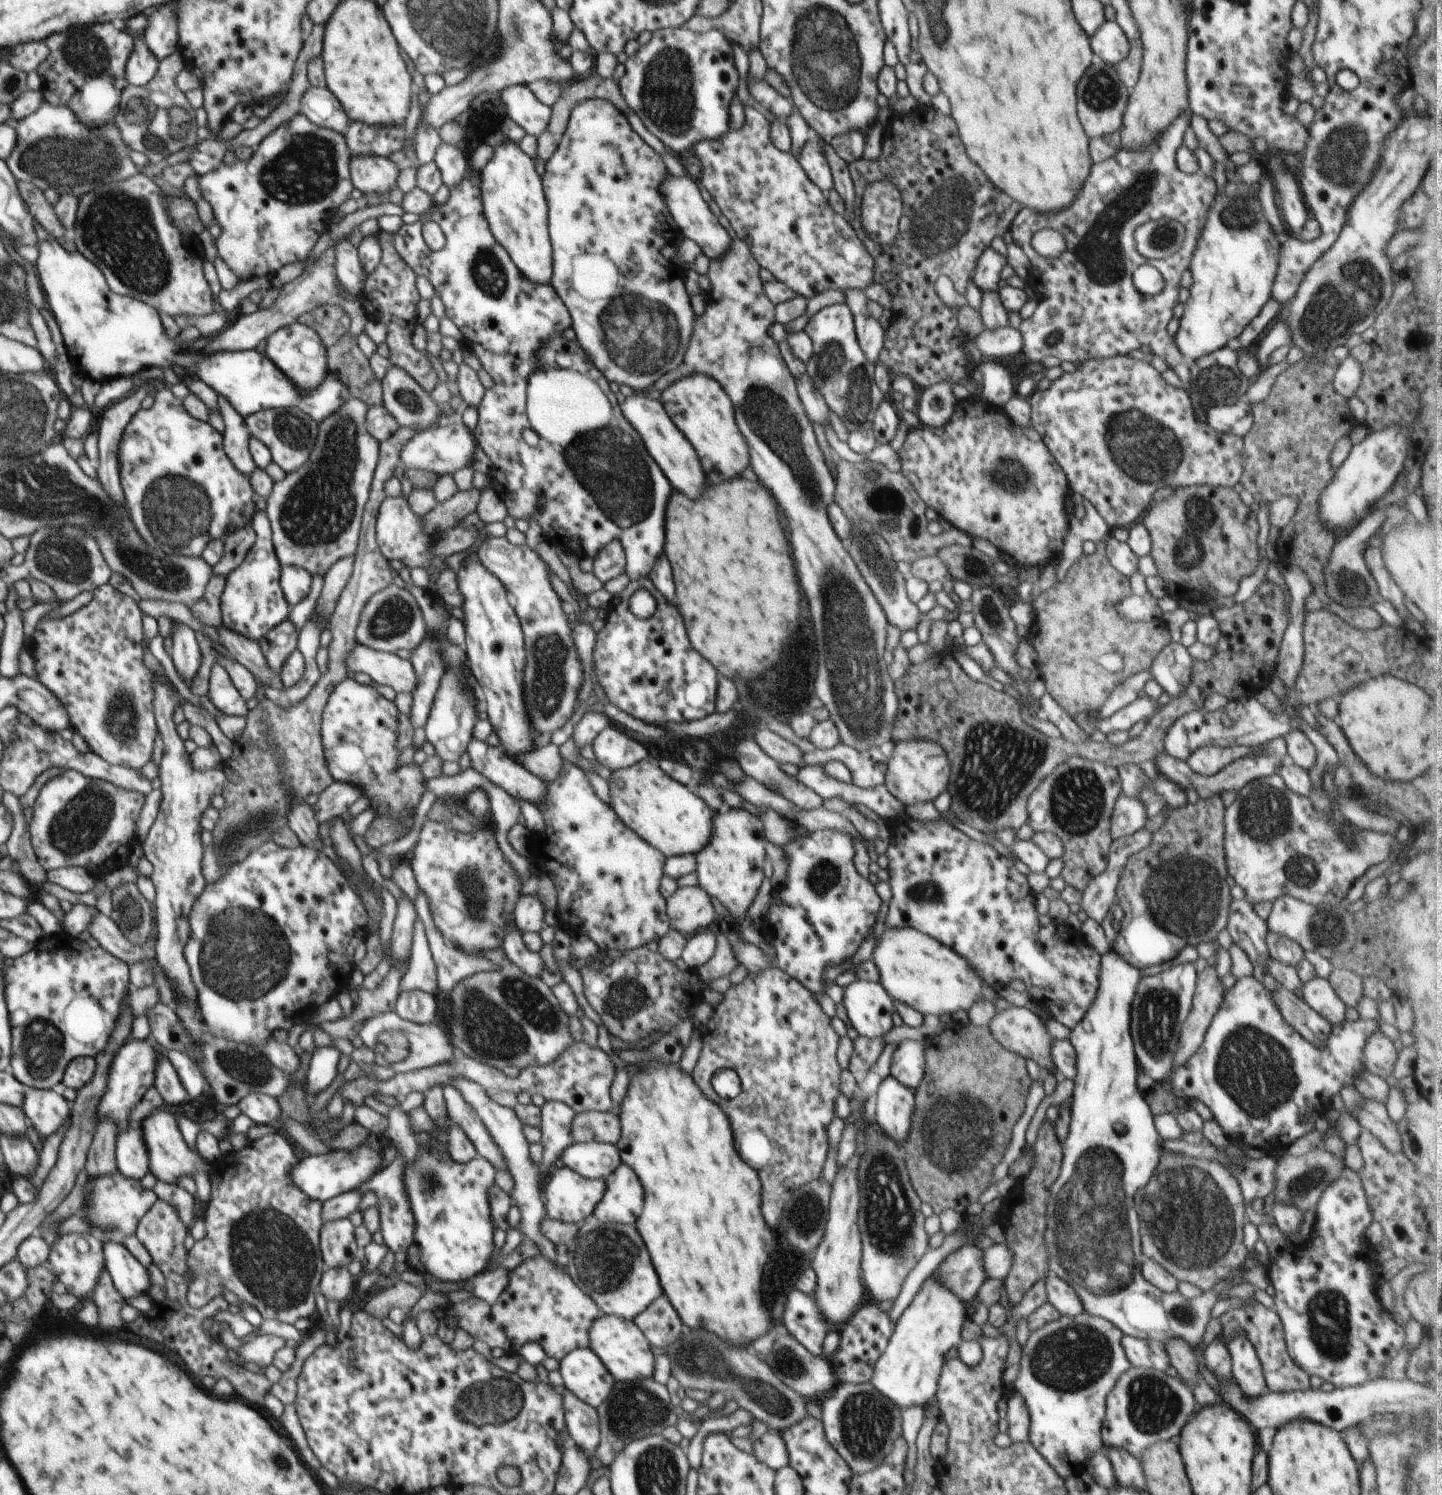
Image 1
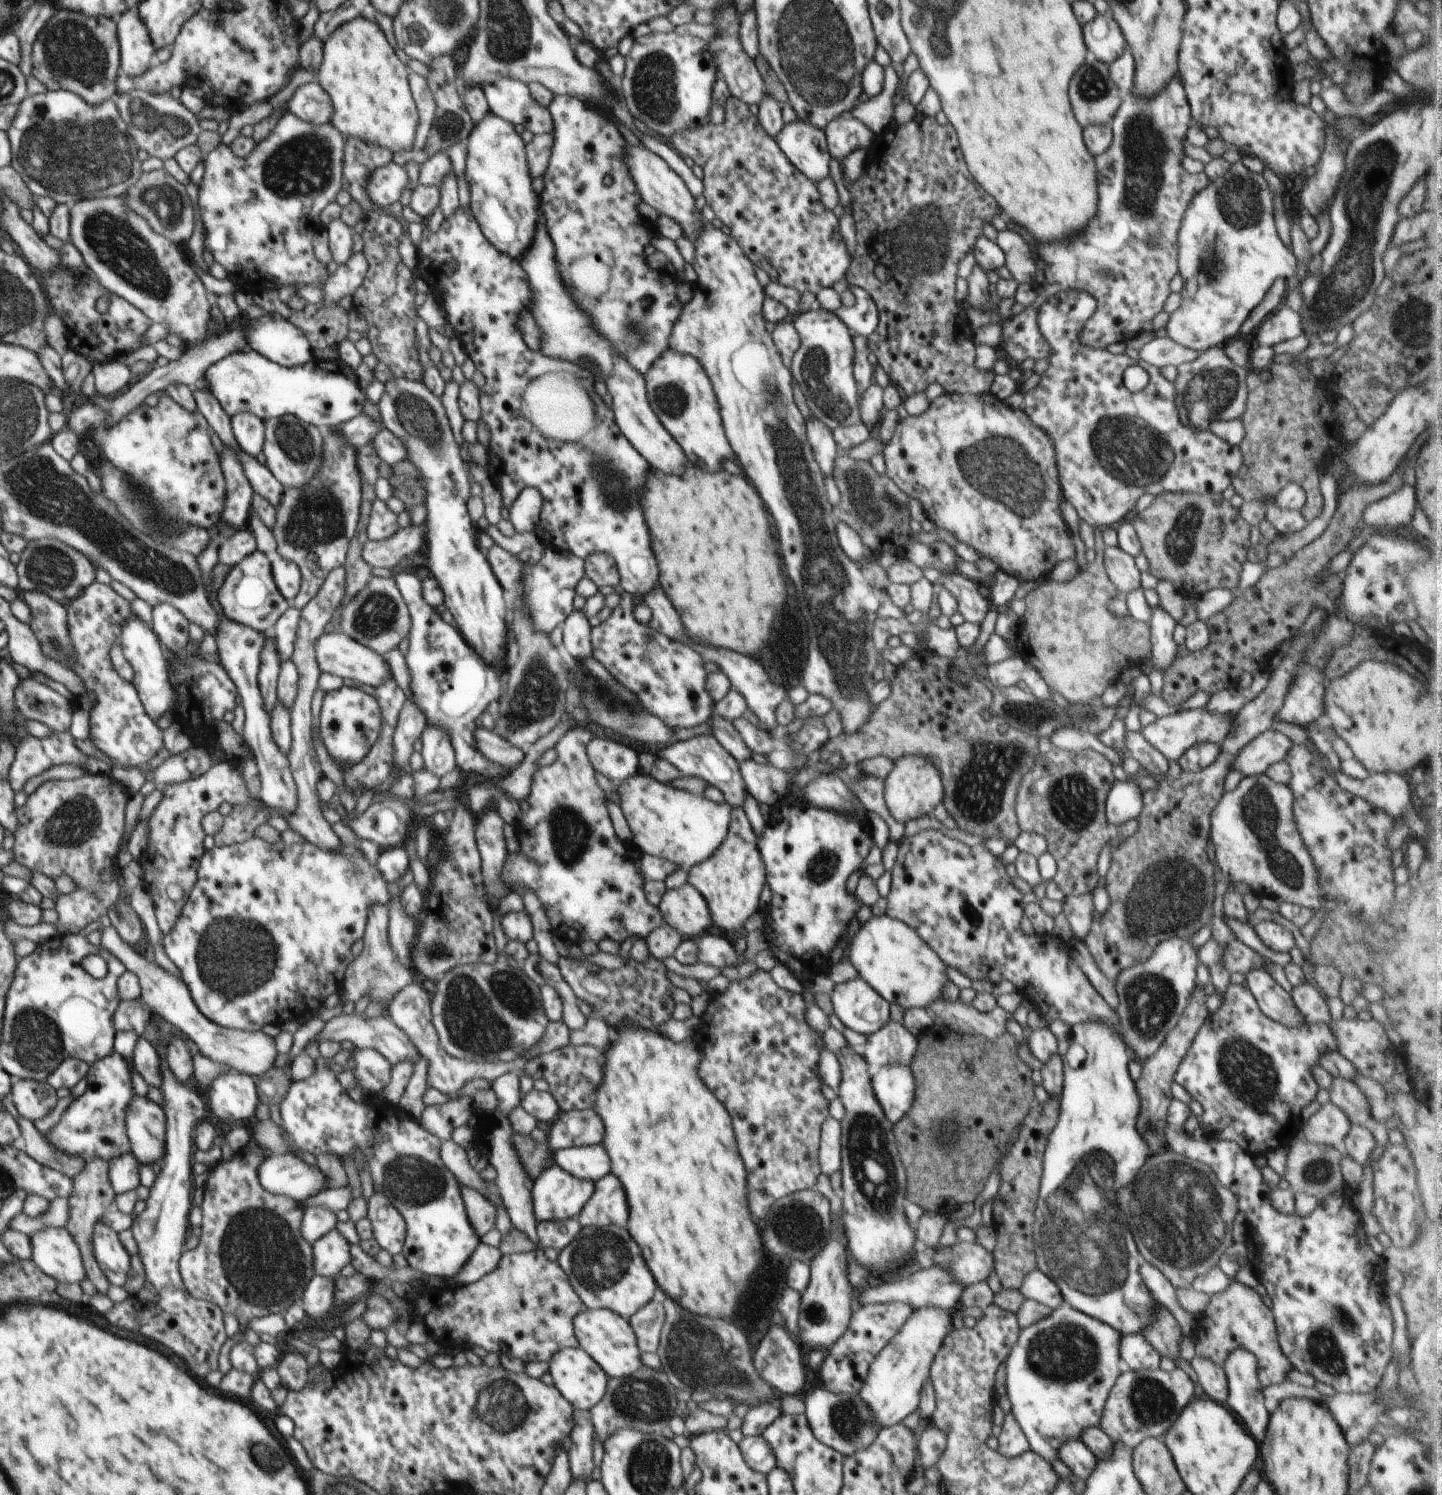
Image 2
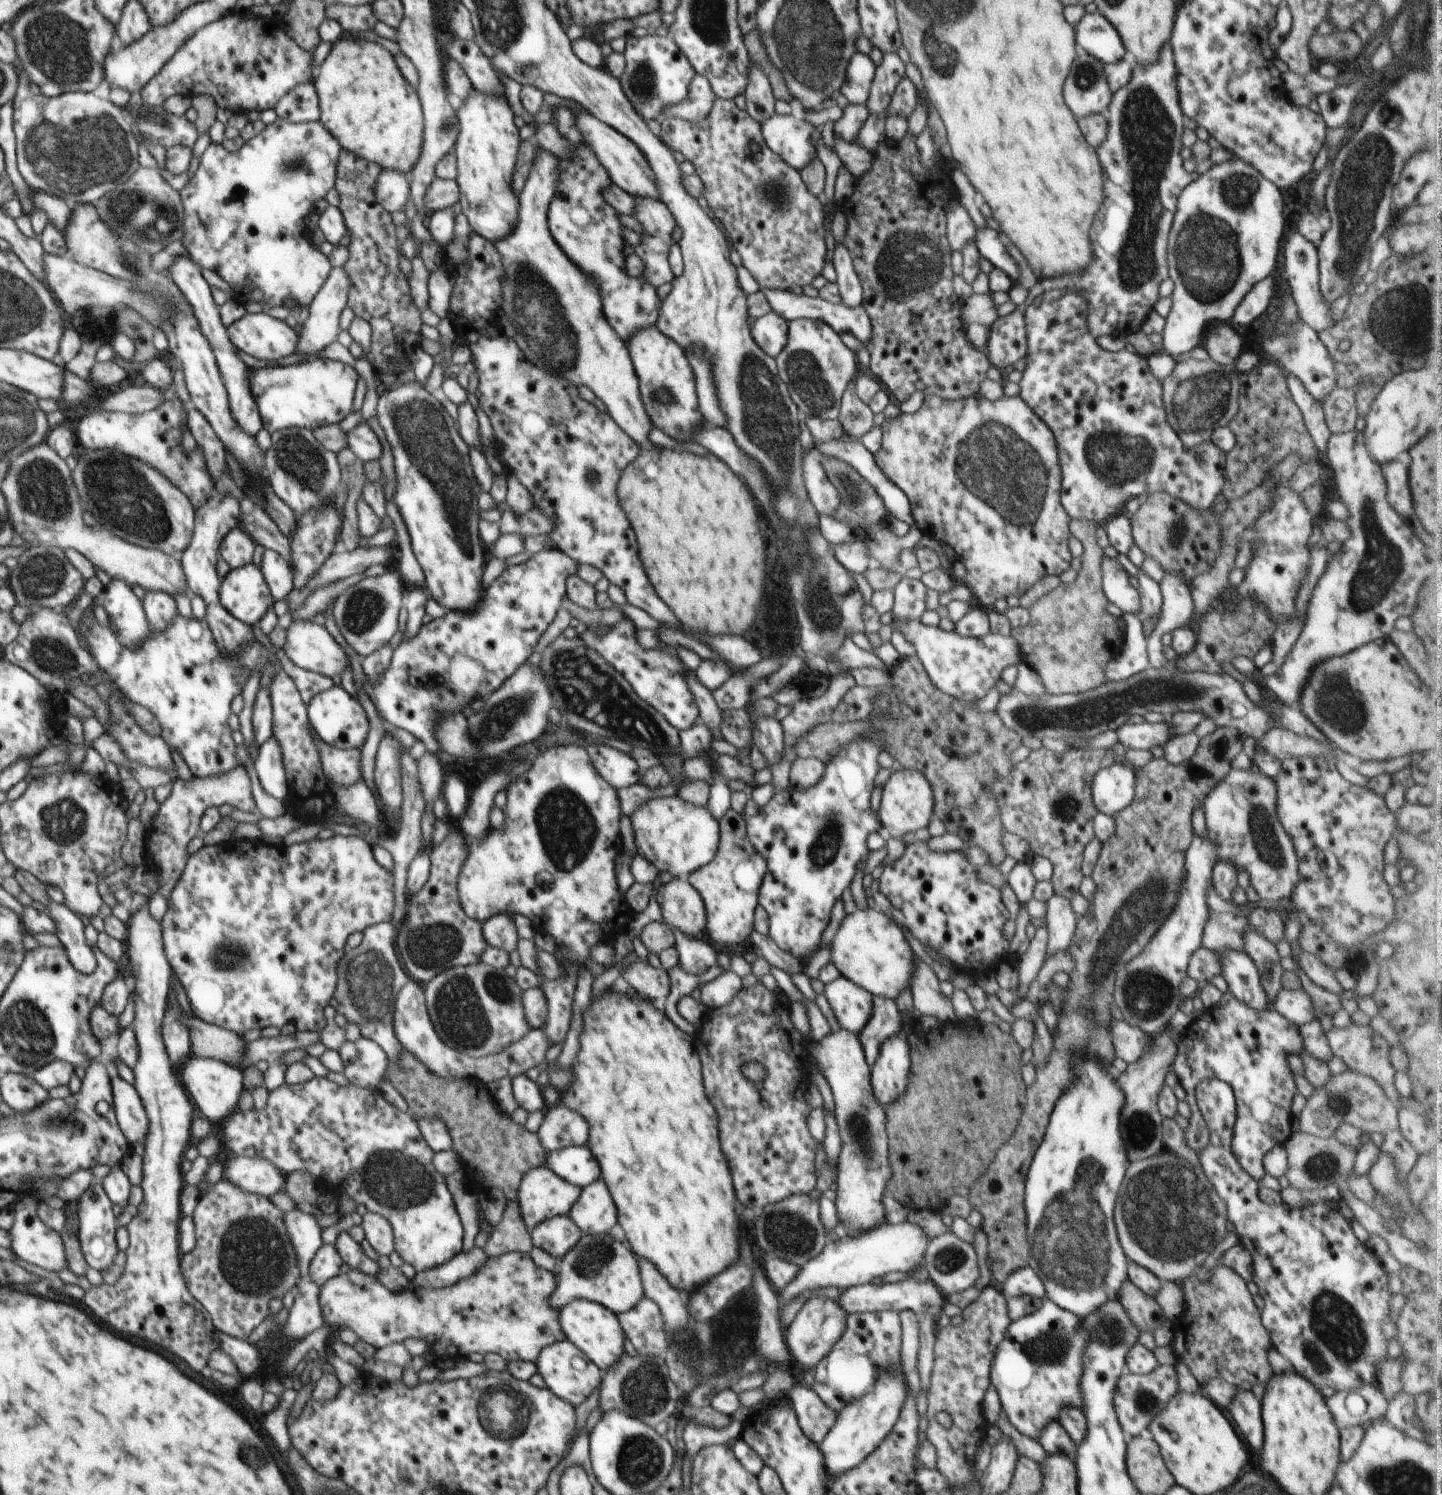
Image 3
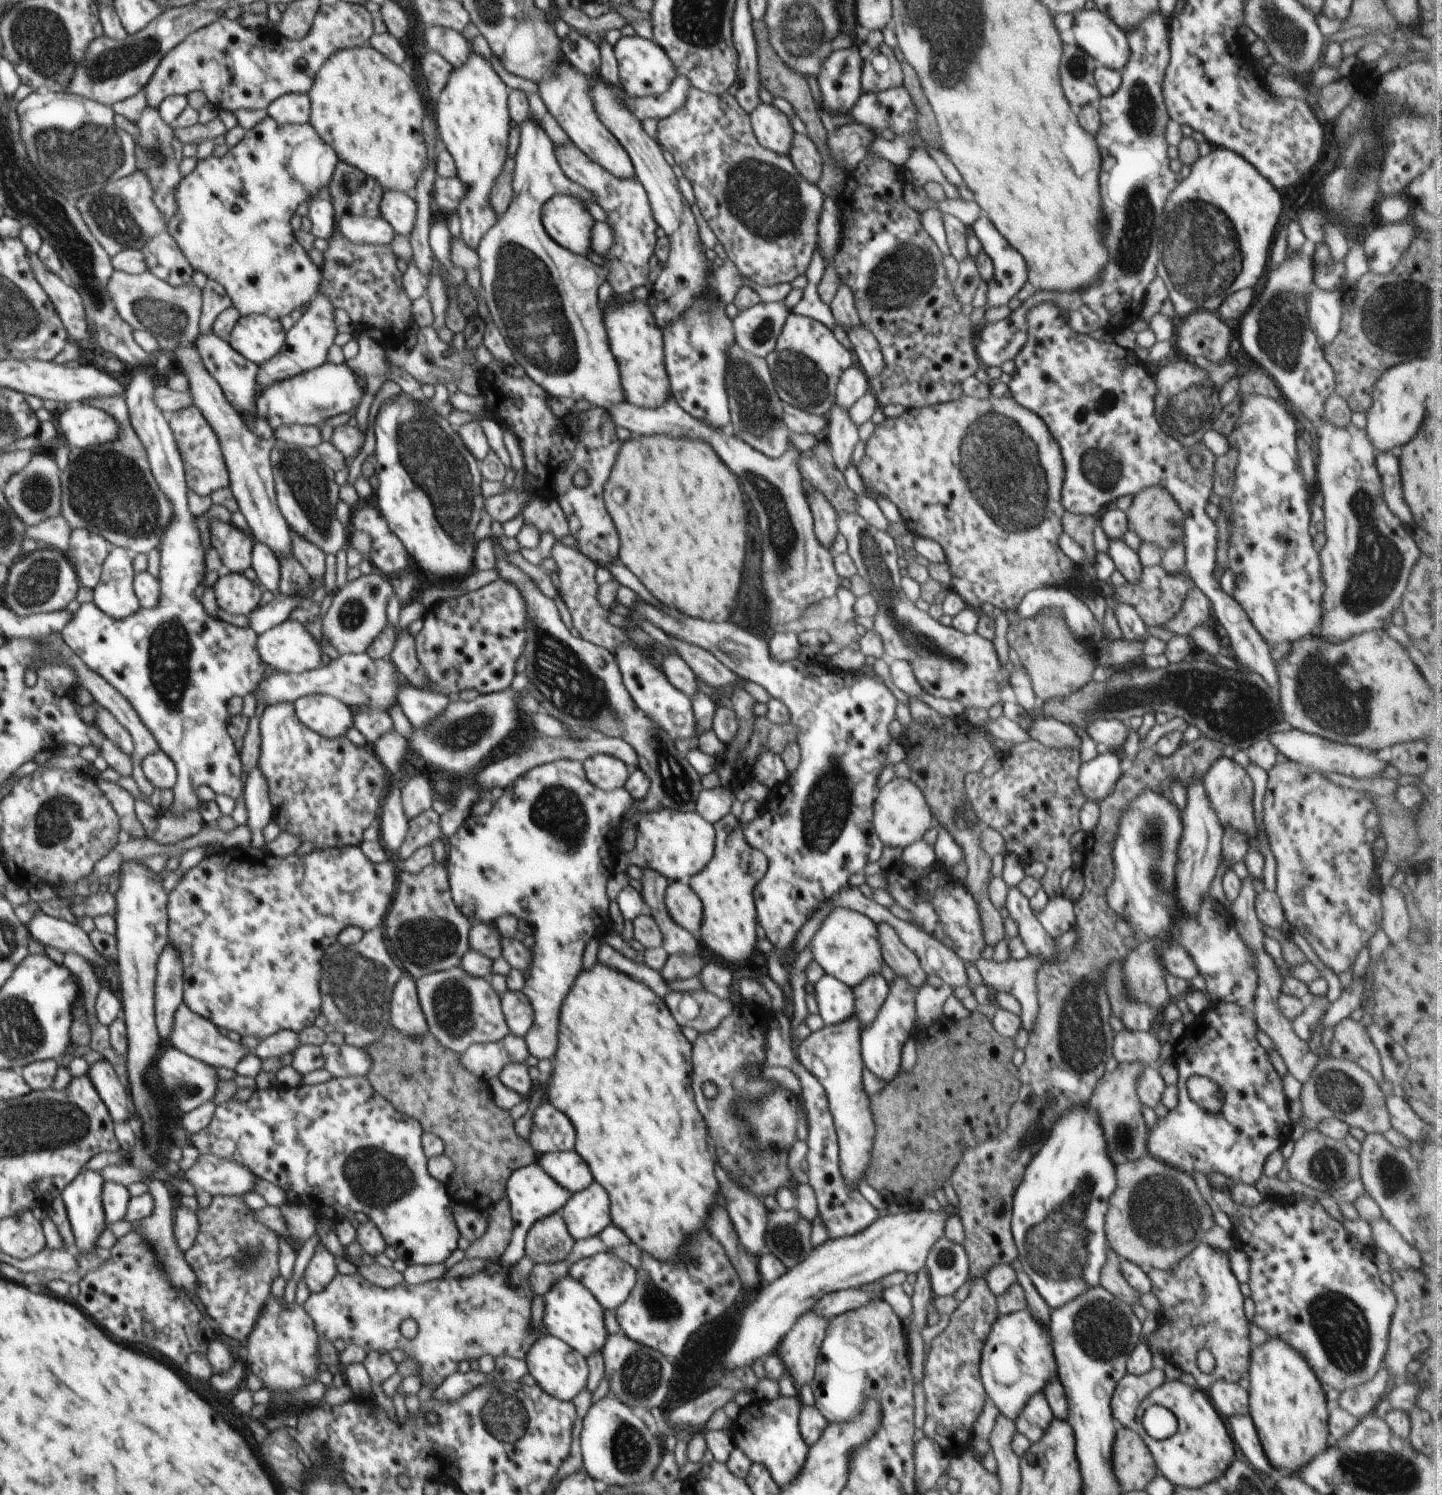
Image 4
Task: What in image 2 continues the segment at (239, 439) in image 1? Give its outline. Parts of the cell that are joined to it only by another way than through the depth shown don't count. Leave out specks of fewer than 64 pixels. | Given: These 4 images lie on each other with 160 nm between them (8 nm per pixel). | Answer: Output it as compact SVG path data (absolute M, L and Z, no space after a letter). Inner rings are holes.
M224 445L219 459L227 490L227 500L220 521L231 524L235 529L240 528L249 521L252 514L253 488L234 449Z

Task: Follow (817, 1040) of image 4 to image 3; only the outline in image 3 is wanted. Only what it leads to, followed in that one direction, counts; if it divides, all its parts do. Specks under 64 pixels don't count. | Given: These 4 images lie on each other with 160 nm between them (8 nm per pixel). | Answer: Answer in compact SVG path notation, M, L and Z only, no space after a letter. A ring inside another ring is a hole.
M840 1029L838 1032L831 1032L827 1037L824 1037L819 1042L812 1042L812 1046L810 1046L811 1055L813 1056L814 1064L818 1063L821 1066L820 1072L822 1072L823 1068L823 1076L826 1079L826 1082L830 1085L830 1090L832 1091L832 1096L835 1102L835 1111L834 1117L836 1119L839 1135L842 1141L842 1148L840 1149L840 1154L837 1162L837 1180L835 1189L837 1191L837 1199L835 1202L839 1222L844 1224L848 1235L860 1235L861 1233L865 1233L866 1231L871 1231L876 1227L886 1222L886 1206L883 1204L884 1197L887 1195L886 1188L887 1184L893 1177L893 1168L891 1167L889 1161L889 1144L888 1144L888 1134L886 1133L886 1114L883 1106L877 1101L875 1094L873 1093L873 1088L871 1085L871 1069L864 1059L864 1051L863 1046L861 1045L860 1039L856 1033L848 1032L846 1029Z

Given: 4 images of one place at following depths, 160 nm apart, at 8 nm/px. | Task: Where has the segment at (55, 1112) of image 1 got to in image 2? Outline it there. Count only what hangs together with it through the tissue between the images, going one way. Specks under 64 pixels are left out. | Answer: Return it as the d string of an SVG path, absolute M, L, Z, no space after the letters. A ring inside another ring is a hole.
M15 1078L11 1093L19 1116L32 1122L44 1118L59 1099L56 1089L48 1081Z

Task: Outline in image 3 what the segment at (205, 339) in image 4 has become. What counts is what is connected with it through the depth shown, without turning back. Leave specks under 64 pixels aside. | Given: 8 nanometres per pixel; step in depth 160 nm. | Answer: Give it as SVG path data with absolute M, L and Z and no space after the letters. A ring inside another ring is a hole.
M178 257L166 270L173 278L173 281L181 288L181 291L187 296L188 302L192 305L193 313L198 321L198 326L200 326L200 332L206 336L206 340L208 340L208 344L210 344L210 348L214 352L216 366L218 366L220 376L222 376L222 380L224 381L229 398L229 408L236 420L236 424L244 432L248 432L250 436L256 436L262 430L263 424L254 396L252 396L252 390L250 390L251 370L239 357L236 352L237 349L232 345L228 337L227 328L224 327L221 321L219 307L212 297L211 286L202 277L200 267L190 260L190 258Z

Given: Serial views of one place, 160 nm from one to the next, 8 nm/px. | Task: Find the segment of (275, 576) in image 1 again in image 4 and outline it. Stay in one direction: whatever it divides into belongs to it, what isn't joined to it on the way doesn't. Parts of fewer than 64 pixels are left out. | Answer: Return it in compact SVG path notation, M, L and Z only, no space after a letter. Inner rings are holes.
M229 573L212 586L218 607L228 614L244 615L259 606L263 589L243 574Z

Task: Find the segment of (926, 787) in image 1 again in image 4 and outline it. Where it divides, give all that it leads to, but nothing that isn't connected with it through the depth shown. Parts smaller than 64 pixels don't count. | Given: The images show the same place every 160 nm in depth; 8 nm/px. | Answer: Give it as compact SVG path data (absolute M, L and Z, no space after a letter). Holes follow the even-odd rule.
M898 777L879 788L873 806L872 823L876 836L884 846L904 849L921 840L926 831L934 826L931 809L918 785L909 779Z

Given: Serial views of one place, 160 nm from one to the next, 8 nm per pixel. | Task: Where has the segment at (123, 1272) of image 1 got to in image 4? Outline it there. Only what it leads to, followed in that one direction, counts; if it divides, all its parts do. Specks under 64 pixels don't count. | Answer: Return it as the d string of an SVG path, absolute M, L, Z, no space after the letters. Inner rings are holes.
M84 1168L62 1193L76 1248L81 1254L96 1248L98 1236L106 1230L102 1200L105 1183L98 1171Z

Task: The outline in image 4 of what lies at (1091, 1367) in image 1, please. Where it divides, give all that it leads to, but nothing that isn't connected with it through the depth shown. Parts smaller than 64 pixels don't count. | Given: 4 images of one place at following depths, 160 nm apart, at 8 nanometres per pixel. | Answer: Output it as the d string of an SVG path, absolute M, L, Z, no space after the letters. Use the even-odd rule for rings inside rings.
M1028 1310L1008 1315L999 1313L990 1328L980 1354L980 1376L983 1388L998 1411L1009 1420L1016 1420L1026 1402L1043 1392L1048 1380L1057 1378L1056 1358L1052 1350L1049 1328L1036 1320Z

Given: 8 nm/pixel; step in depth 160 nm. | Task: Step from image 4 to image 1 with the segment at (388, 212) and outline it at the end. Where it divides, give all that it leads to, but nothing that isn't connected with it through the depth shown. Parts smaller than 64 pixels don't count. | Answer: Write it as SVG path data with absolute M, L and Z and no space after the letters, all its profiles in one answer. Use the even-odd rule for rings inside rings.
M352 155L349 172L353 186L363 195L379 193L384 199L396 187L399 170L388 157L377 155Z

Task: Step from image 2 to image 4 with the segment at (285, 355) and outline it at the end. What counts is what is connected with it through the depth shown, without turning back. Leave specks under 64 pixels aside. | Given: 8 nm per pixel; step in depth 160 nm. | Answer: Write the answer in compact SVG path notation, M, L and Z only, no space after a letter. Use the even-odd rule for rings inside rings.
M252 314L236 322L227 342L240 356L260 365L278 354L284 340L286 332L279 320Z

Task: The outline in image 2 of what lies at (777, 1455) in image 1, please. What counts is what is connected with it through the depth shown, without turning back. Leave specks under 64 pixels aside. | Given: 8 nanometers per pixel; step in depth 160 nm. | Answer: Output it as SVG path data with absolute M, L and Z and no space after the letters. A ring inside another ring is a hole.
M762 1435L744 1437L744 1440L739 1442L739 1447L744 1460L752 1470L767 1475L777 1466L774 1451Z

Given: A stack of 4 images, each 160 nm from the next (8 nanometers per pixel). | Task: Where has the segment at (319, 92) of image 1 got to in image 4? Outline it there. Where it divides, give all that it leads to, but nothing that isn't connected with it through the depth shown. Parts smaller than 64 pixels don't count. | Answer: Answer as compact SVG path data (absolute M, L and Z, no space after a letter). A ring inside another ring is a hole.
M286 94L274 100L267 116L278 124L302 125L309 123L310 98L308 94Z

